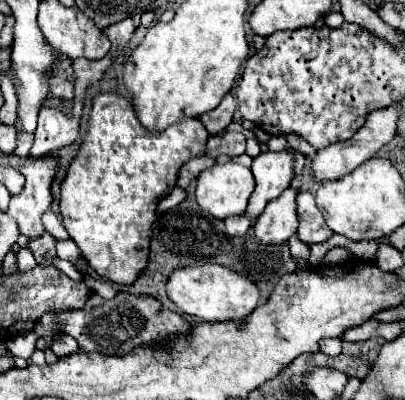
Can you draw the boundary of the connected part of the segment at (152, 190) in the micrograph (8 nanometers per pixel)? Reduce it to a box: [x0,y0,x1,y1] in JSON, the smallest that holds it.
[59,93,235,285]

